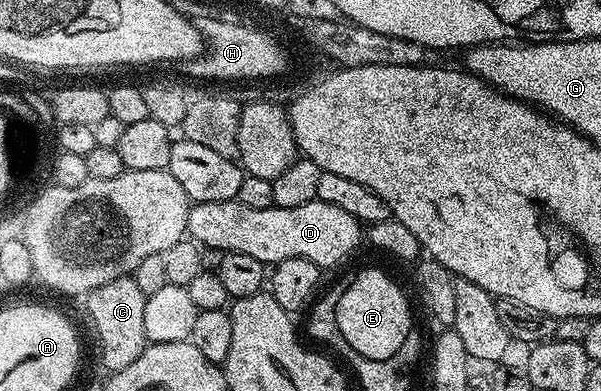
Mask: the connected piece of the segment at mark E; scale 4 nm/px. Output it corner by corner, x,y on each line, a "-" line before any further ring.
367,268
340,303
341,330
344,330
348,341
357,350
381,358
396,350
400,342
403,342
408,328
408,313
411,311
407,296
400,291
399,284
386,271

